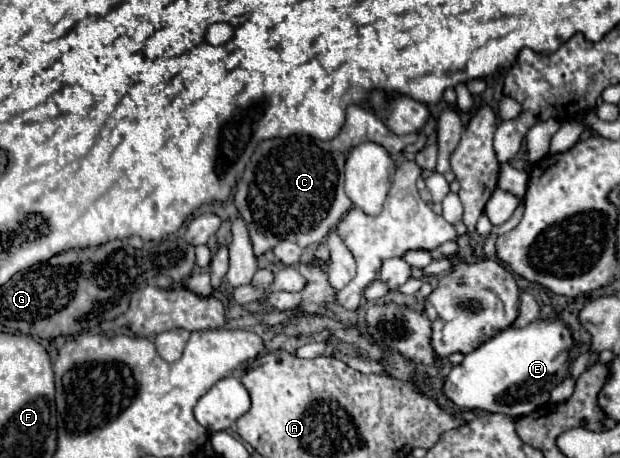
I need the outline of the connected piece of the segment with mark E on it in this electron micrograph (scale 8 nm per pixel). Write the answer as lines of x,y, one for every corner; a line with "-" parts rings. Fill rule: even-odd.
534,320
526,328
506,328
486,344
466,354
444,380
442,392
458,408
526,416
548,402
548,394
570,372
566,356
572,346
570,330
558,320

